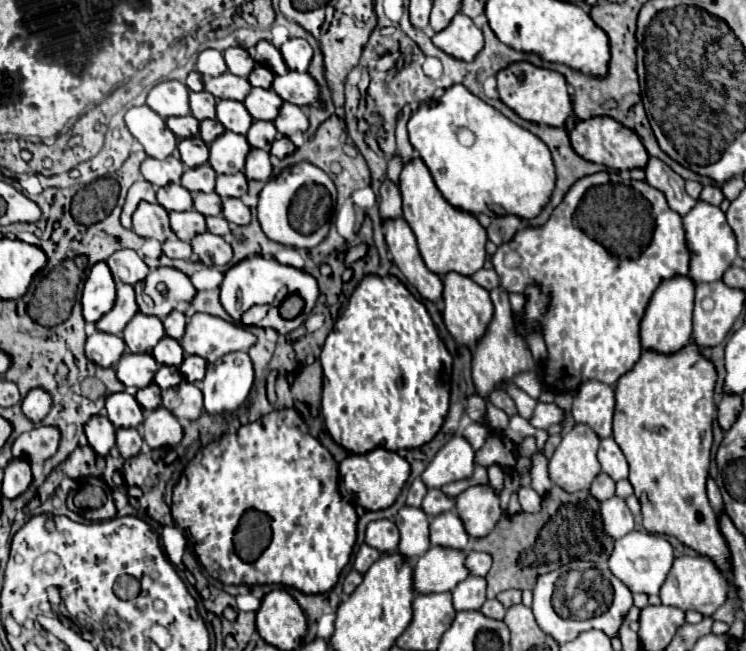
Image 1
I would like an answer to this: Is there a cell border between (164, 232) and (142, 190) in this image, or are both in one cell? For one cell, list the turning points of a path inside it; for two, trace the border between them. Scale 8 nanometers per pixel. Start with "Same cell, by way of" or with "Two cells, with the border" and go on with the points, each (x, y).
Two cells, with the border (133, 229), (132, 216), (134, 215), (136, 208), (138, 208), (138, 206), (140, 205), (140, 202), (156, 202)

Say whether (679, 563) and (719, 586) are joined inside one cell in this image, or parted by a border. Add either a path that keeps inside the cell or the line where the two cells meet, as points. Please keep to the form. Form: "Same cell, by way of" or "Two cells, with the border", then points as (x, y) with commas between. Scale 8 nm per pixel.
Same cell, by way of (710, 586)

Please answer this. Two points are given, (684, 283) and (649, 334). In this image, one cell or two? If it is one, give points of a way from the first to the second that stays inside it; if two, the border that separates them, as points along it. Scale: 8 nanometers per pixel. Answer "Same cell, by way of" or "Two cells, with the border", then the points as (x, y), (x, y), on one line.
Same cell, by way of (652, 320)

